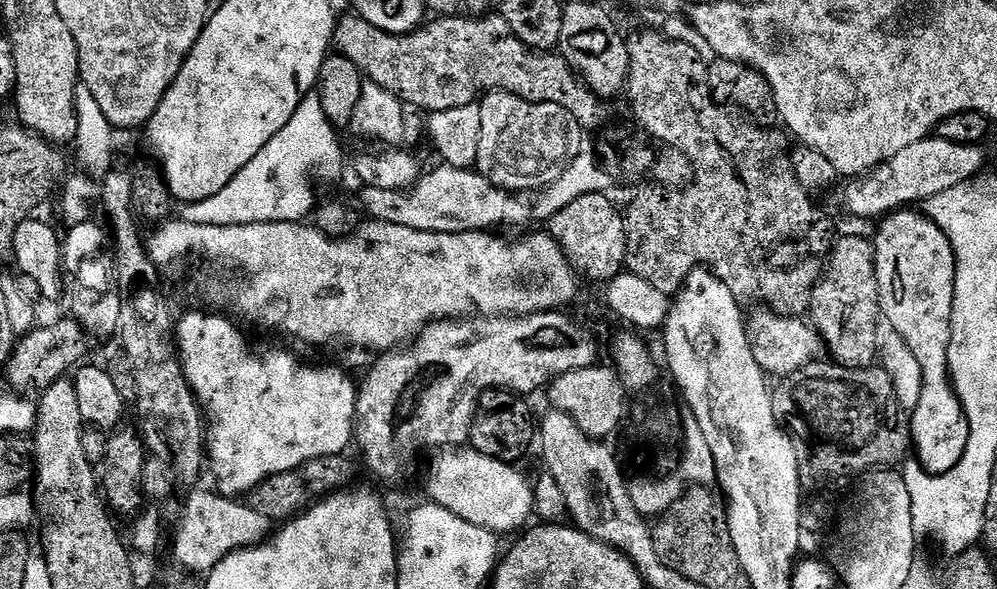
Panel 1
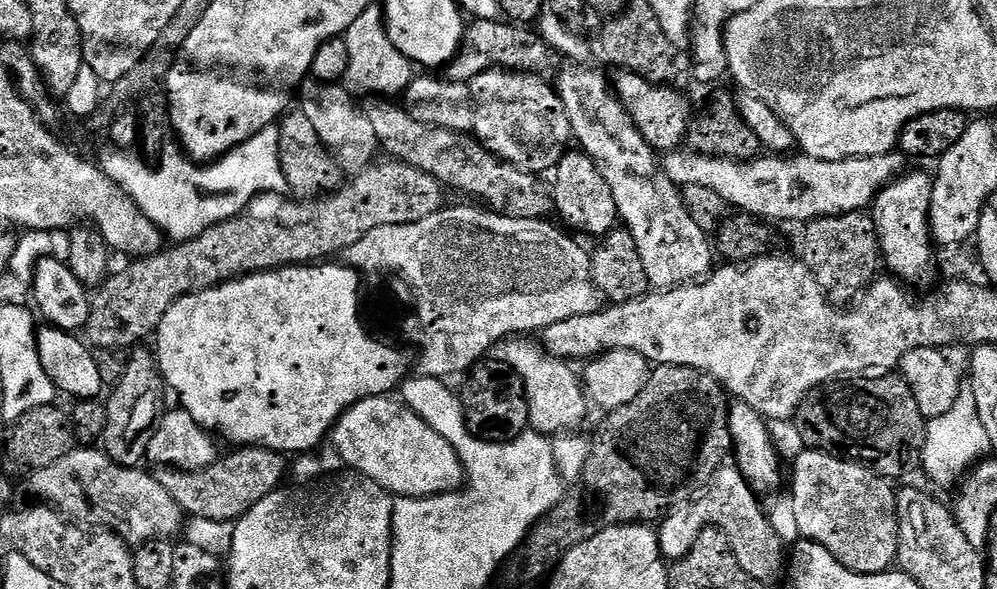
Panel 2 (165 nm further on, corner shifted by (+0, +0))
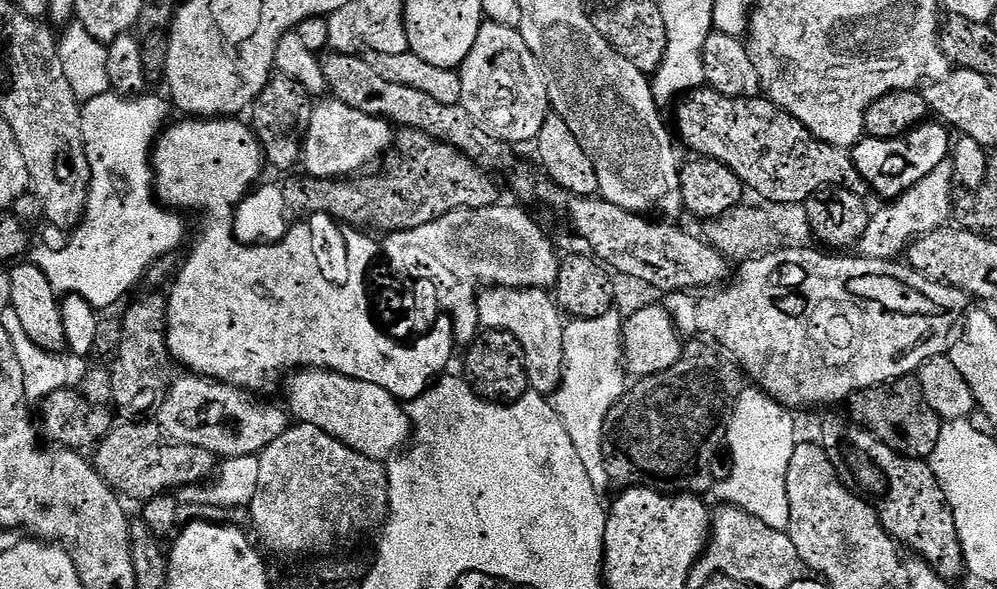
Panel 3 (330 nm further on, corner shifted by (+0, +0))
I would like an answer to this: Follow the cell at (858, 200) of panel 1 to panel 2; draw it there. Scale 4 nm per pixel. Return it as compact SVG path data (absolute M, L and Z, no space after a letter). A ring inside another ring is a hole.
M679 148L663 157L662 167L677 187L705 186L721 195L725 205L734 206L745 215L768 222L776 220L805 224L824 216L867 209L881 188L891 184L905 171L904 163L905 157L896 150L887 152L885 156L865 156L862 160L824 160L803 154L770 154L755 160L736 161Z

